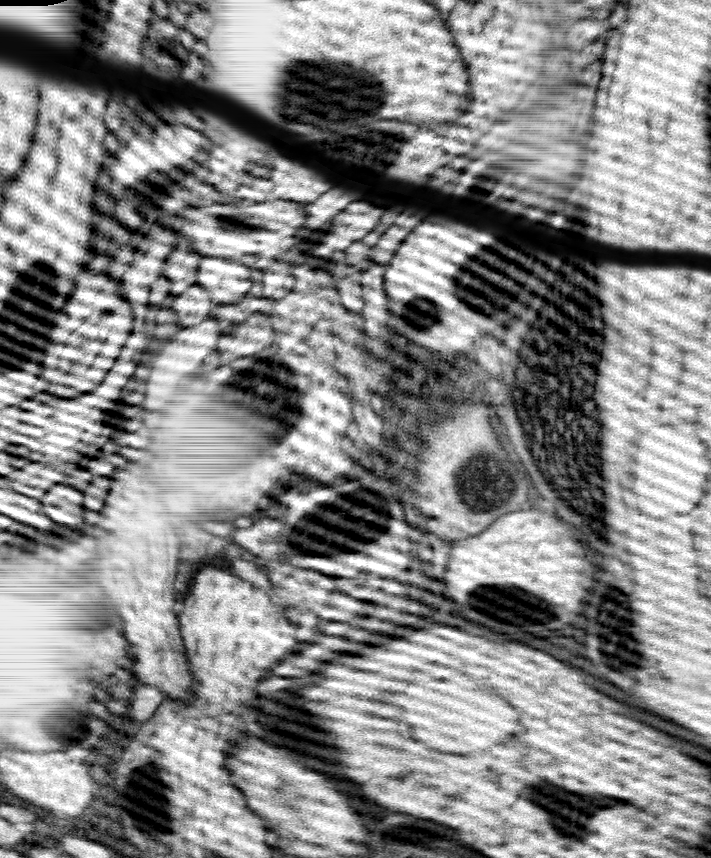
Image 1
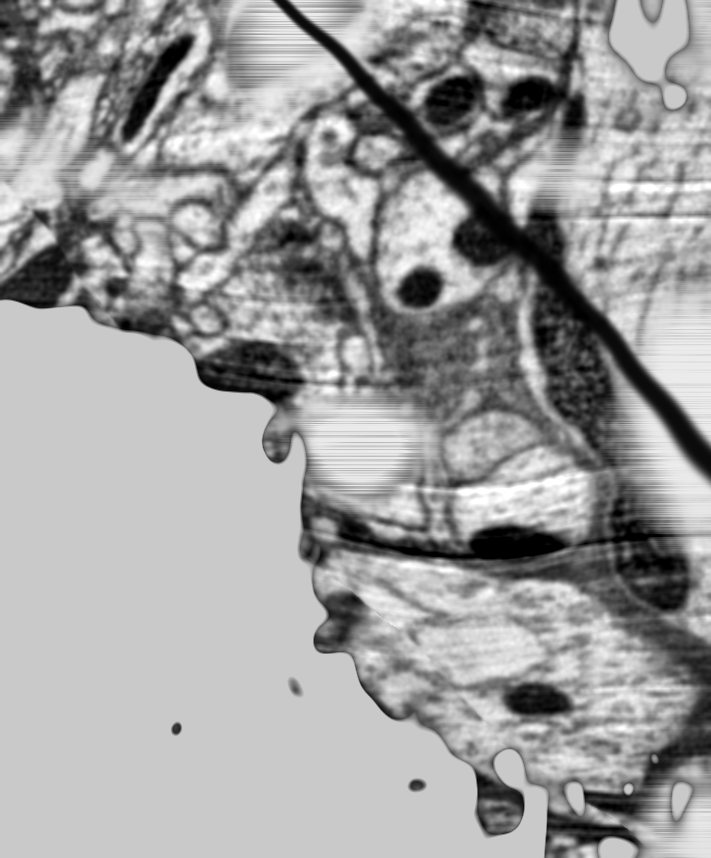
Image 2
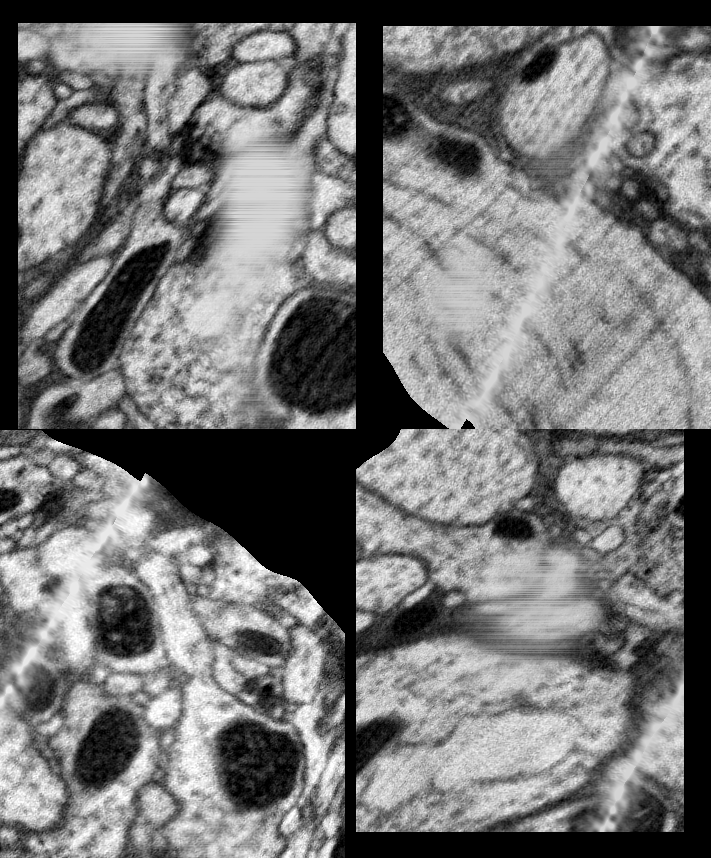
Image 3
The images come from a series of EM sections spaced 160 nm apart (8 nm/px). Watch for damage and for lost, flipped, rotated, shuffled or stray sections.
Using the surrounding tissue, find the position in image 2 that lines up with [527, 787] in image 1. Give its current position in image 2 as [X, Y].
[543, 699]

